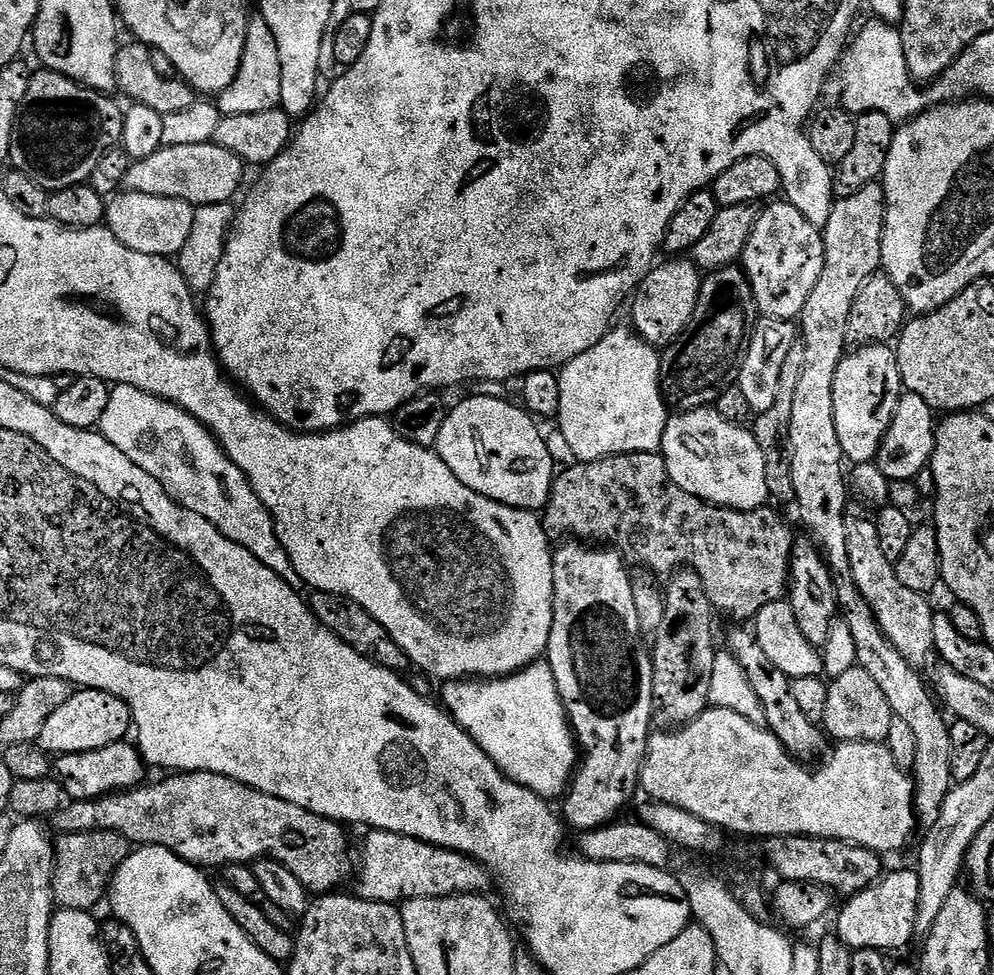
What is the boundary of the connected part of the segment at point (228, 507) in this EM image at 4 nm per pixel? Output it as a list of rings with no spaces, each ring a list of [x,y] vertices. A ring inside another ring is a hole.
[[[118,384],[112,388],[112,397],[98,431],[118,446],[134,466],[142,466],[174,502],[186,510],[194,510],[194,514],[202,514],[226,539],[238,542],[238,546],[250,550],[262,566],[274,570],[286,586],[297,590],[305,587],[304,579],[294,570],[294,562],[290,562],[290,554],[286,554],[282,542],[278,542],[272,515],[258,494],[254,494],[246,474],[226,455],[215,436],[186,410],[161,396],[146,394],[129,384]]]

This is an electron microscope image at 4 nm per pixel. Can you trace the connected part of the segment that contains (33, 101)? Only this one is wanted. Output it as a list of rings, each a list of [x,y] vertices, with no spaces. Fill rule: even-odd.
[[[33,71],[30,90],[26,90],[26,98],[22,98],[22,106],[18,110],[14,142],[10,142],[11,167],[26,174],[26,178],[38,182],[38,186],[42,186],[50,194],[66,190],[70,186],[89,183],[94,174],[94,166],[98,166],[102,154],[120,144],[125,109],[119,108],[112,99],[111,95],[96,92],[57,72]]]

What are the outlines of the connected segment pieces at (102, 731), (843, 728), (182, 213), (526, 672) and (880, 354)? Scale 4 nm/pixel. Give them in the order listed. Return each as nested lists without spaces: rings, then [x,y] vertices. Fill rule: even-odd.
[[[80,688],[59,710],[50,714],[46,726],[42,726],[39,745],[53,757],[66,754],[82,754],[86,750],[102,750],[102,746],[116,744],[133,731],[132,711],[122,698],[97,688]]]
[[[857,666],[846,670],[846,674],[831,677],[822,727],[833,741],[883,744],[890,734],[893,718],[890,702],[886,702],[886,694],[882,694],[882,686],[878,686],[878,682],[874,682],[873,676],[866,674],[866,670]]]
[[[121,191],[107,201],[106,226],[122,246],[130,246],[130,250],[138,250],[138,254],[176,258],[189,239],[195,212],[193,205],[178,198]]]
[[[546,662],[529,664],[521,672],[499,678],[469,678],[443,685],[443,707],[457,726],[470,734],[472,741],[500,767],[500,771],[516,784],[528,788],[549,802],[565,795],[566,789],[578,767],[578,745],[568,723],[568,711],[558,694],[554,674]]]
[[[888,344],[856,346],[842,358],[834,374],[834,430],[838,430],[838,442],[849,465],[875,461],[901,395],[902,385],[896,354]]]

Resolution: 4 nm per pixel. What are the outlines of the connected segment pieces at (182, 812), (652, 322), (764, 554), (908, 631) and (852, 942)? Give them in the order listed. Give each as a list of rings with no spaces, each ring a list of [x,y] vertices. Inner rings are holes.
[[[182,772],[165,776],[168,777],[157,784],[149,783],[130,792],[103,796],[99,800],[65,803],[51,817],[50,824],[60,834],[117,832],[128,840],[129,845],[165,848],[201,870],[224,868],[227,864],[251,866],[265,858],[276,860],[286,866],[286,870],[290,870],[290,874],[294,874],[294,878],[298,878],[298,882],[302,882],[302,886],[312,894],[328,894],[339,889],[336,887],[347,878],[348,871],[351,868],[353,871],[354,860],[348,857],[345,825],[308,812],[302,806],[294,806],[294,802],[262,794],[229,776],[216,776],[213,772]]]
[[[668,258],[668,261],[666,261],[665,264],[663,264],[663,262],[657,263],[655,267],[653,267],[652,272],[650,274],[646,274],[646,278],[644,279],[644,281],[641,282],[638,287],[636,287],[635,293],[631,297],[630,300],[630,308],[632,304],[632,321],[630,321],[631,327],[634,329],[634,331],[636,331],[636,333],[638,333],[640,337],[642,337],[644,341],[647,342],[647,344],[652,345],[653,348],[657,350],[663,350],[667,348],[668,345],[673,344],[674,341],[676,341],[679,338],[679,336],[683,336],[684,332],[687,330],[688,324],[692,320],[692,315],[694,314],[694,310],[698,306],[698,294],[700,293],[701,283],[702,283],[701,270],[699,266],[697,266],[697,264],[695,264],[695,262],[693,262],[690,258]]]
[[[627,452],[617,456],[607,456],[601,460],[577,462],[572,468],[561,471],[553,479],[552,492],[548,496],[547,504],[542,509],[542,523],[549,537],[556,538],[556,536],[564,536],[569,532],[572,535],[569,537],[575,538],[577,541],[599,542],[601,545],[611,546],[621,556],[631,561],[633,565],[636,563],[636,566],[639,566],[641,569],[655,572],[657,577],[660,578],[667,578],[673,572],[685,566],[691,566],[702,578],[702,586],[706,586],[706,594],[710,598],[713,609],[719,615],[721,612],[722,615],[736,620],[732,622],[751,621],[767,603],[785,599],[788,591],[788,572],[792,569],[792,545],[794,543],[791,526],[772,509],[772,506],[743,512],[737,508],[722,508],[719,504],[710,504],[707,500],[698,498],[694,494],[686,494],[686,490],[682,490],[682,486],[678,486],[678,482],[674,482],[674,478],[670,478],[670,470],[666,470],[666,462],[660,452]]]
[[[848,516],[846,534],[850,546],[850,570],[862,598],[874,610],[878,624],[894,648],[906,658],[917,670],[923,669],[928,659],[933,659],[934,646],[934,608],[928,605],[929,597],[923,592],[909,590],[898,582],[896,565],[882,554],[882,546],[878,543],[878,530],[875,519],[864,516]]]
[[[915,867],[900,868],[897,872],[881,875],[866,890],[847,897],[844,909],[836,920],[835,935],[847,948],[869,948],[893,954],[907,946],[916,936],[916,911],[918,910],[918,874]]]

